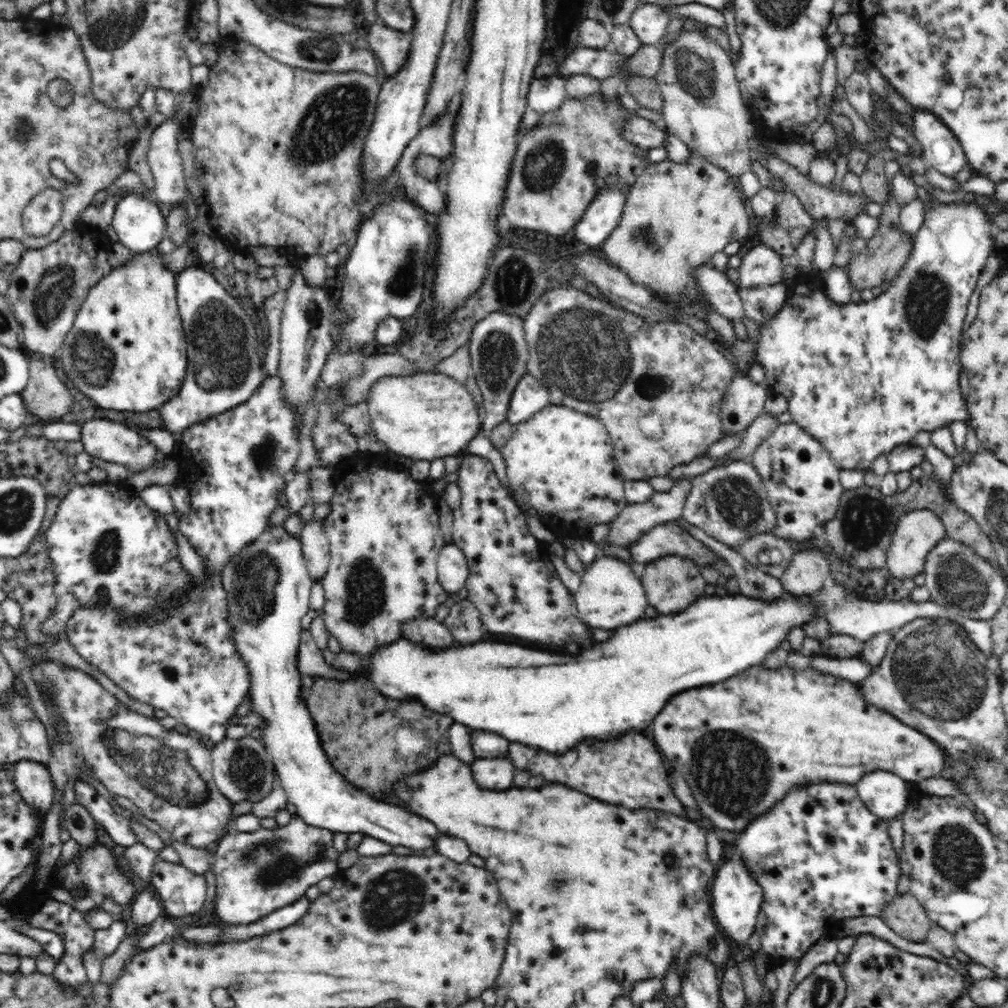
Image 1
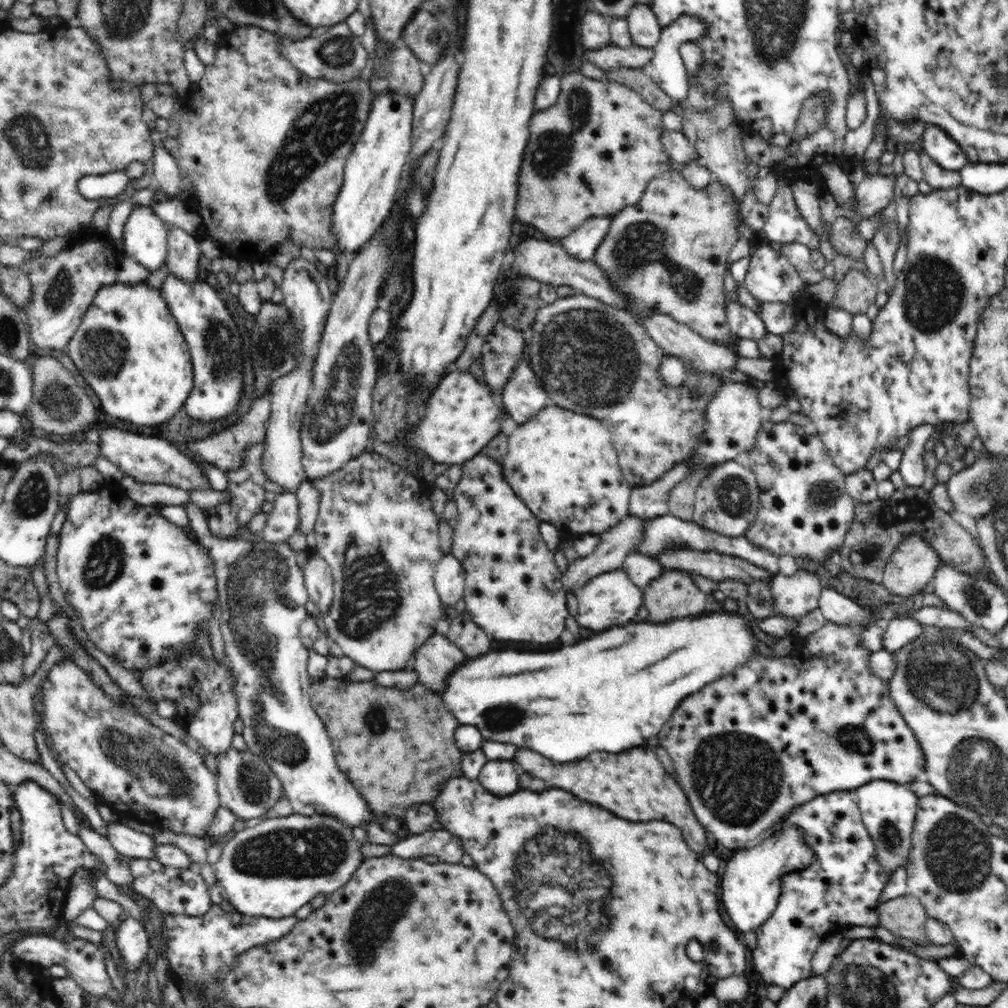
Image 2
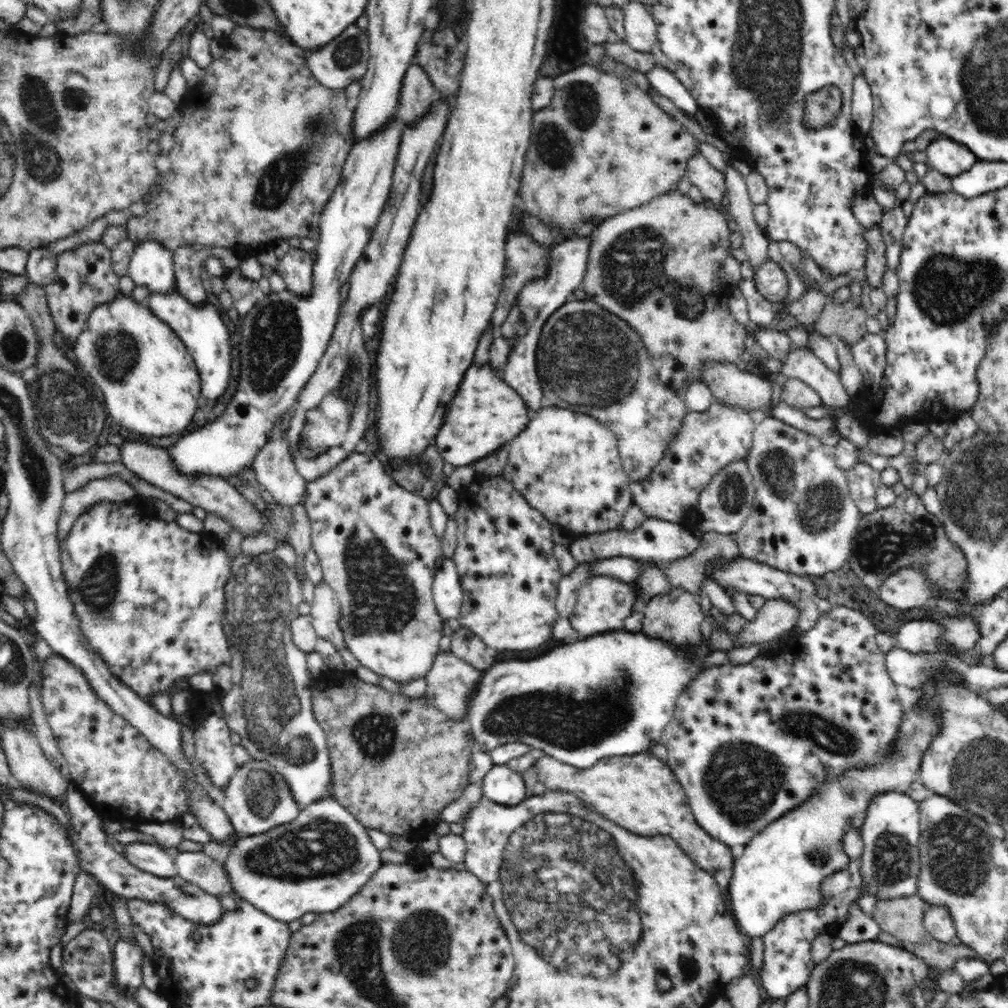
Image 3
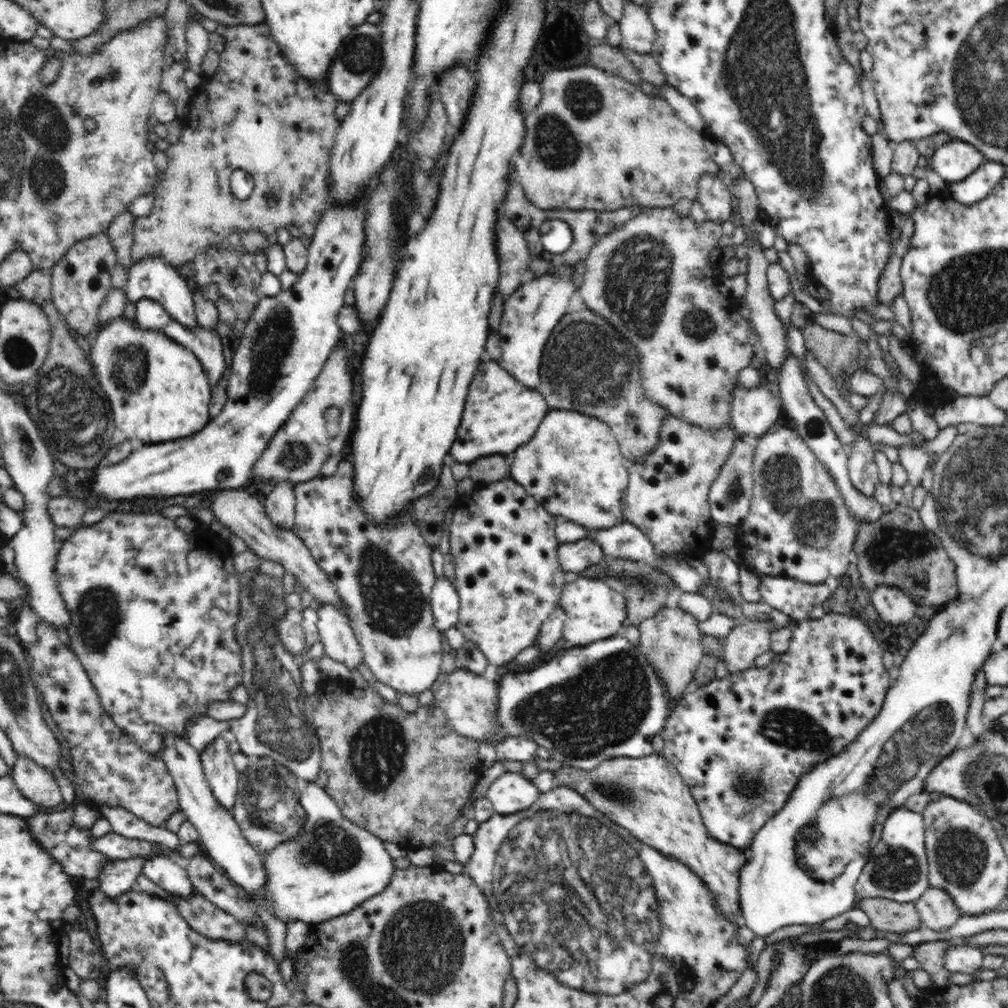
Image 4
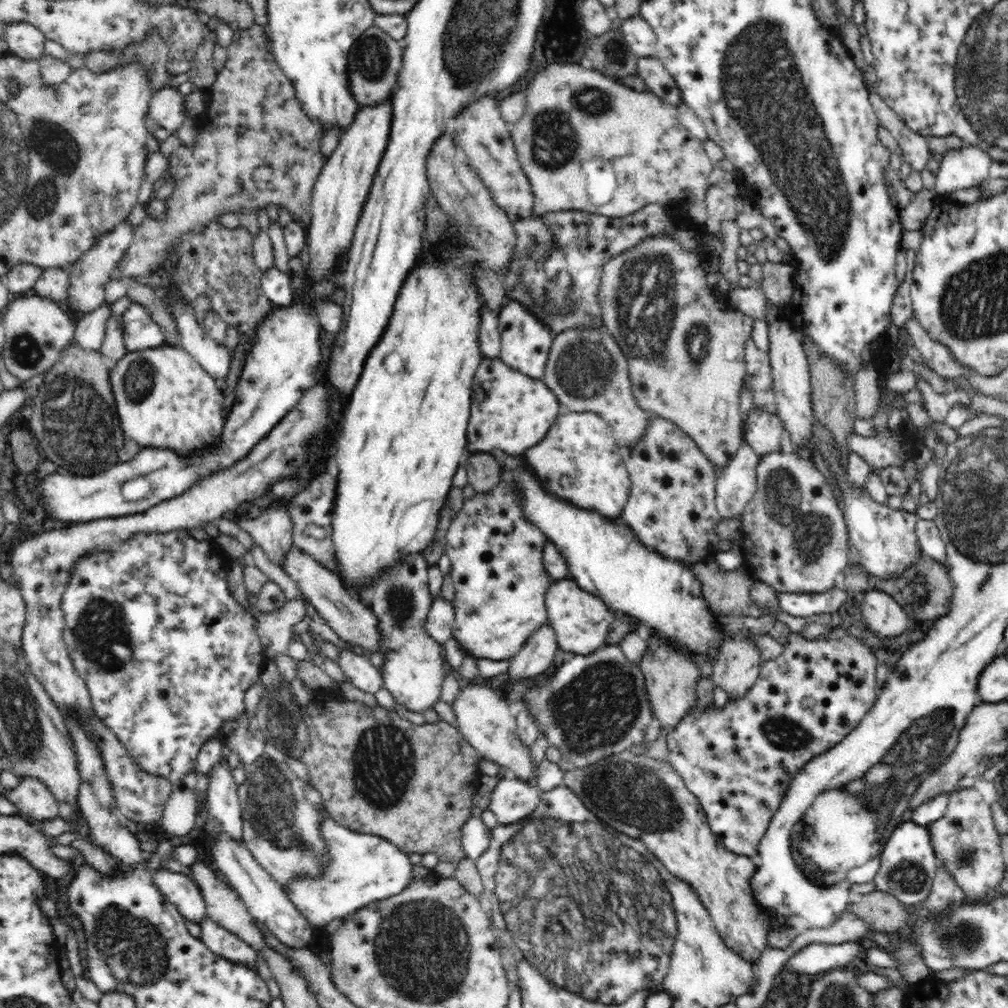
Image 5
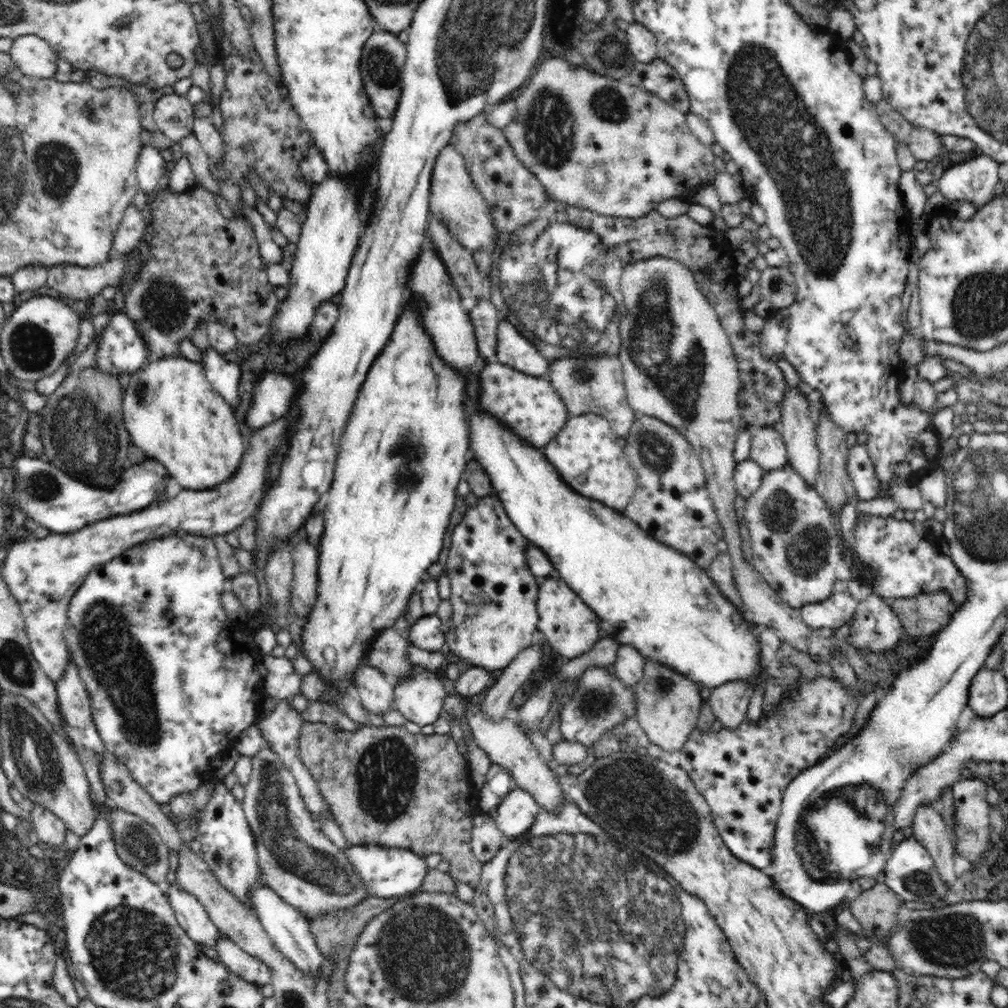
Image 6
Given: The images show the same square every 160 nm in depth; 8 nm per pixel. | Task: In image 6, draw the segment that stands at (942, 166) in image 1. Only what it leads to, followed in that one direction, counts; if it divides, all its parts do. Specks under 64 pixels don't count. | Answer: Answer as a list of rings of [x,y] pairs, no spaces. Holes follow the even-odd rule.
[[[986,156],[958,160],[938,176],[937,188],[950,202],[964,200],[976,208],[994,199],[994,190],[999,179],[999,165]]]

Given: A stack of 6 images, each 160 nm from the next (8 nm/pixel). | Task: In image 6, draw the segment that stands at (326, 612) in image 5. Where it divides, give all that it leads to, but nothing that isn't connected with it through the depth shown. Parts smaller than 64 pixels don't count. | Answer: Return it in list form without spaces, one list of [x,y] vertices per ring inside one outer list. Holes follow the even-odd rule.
[[[395,627],[384,628],[372,640],[368,652],[364,654],[367,664],[381,673],[395,676],[397,679],[408,678],[414,672],[414,665],[408,660],[406,651],[408,641]]]

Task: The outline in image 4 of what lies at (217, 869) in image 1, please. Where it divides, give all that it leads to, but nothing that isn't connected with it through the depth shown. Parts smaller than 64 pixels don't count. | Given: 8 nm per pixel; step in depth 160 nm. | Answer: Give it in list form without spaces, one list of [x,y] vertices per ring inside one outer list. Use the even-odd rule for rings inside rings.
[[[302,784],[299,799],[305,810],[304,829],[296,839],[283,842],[264,855],[267,882],[263,900],[283,922],[303,920],[318,924],[381,894],[392,881],[396,866],[383,841],[346,819],[319,784]]]

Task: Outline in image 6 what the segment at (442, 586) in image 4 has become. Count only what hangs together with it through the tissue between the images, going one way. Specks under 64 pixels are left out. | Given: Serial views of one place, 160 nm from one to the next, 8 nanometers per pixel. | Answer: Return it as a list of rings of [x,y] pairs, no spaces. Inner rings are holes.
[[[437,615],[424,616],[414,626],[405,626],[406,624],[399,621],[394,627],[414,646],[428,652],[446,650],[445,635],[440,631],[441,621]]]

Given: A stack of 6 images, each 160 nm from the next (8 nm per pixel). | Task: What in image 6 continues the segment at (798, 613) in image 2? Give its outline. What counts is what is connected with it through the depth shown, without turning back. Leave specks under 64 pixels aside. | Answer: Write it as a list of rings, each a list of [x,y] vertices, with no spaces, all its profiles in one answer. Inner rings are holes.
[[[726,682],[714,688],[709,698],[712,712],[724,728],[738,728],[746,720],[746,710],[752,698],[752,684],[747,682]]]

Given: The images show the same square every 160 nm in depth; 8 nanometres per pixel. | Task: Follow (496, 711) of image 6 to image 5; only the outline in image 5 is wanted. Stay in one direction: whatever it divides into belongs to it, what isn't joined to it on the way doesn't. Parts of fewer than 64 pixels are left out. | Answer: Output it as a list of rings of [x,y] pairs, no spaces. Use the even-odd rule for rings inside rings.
[[[546,622],[532,634],[528,642],[509,660],[510,682],[532,678],[547,671],[547,668],[560,660],[560,652],[552,625]]]

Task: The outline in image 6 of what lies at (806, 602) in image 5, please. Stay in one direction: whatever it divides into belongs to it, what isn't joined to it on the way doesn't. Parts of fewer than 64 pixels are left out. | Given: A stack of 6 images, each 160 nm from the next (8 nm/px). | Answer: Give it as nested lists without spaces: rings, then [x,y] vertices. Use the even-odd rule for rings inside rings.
[[[856,579],[836,585],[832,594],[816,604],[806,604],[800,611],[803,622],[811,629],[839,629],[849,622],[858,603],[862,601],[862,588]]]

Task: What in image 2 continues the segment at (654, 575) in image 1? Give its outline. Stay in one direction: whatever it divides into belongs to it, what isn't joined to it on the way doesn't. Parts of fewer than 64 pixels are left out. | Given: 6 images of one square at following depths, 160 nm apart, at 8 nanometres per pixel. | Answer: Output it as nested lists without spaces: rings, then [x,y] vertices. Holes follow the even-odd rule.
[[[664,568],[662,576],[643,588],[643,606],[648,610],[648,623],[699,618],[706,610],[706,593],[695,585],[689,573]]]

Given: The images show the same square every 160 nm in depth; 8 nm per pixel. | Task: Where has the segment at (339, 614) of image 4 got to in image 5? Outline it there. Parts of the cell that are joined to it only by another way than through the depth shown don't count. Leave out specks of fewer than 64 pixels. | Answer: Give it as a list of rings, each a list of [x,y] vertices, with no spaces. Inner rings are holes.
[[[345,642],[339,652],[339,666],[351,683],[368,694],[376,694],[384,687],[384,679],[379,669],[372,665],[368,657],[352,651],[352,644]]]

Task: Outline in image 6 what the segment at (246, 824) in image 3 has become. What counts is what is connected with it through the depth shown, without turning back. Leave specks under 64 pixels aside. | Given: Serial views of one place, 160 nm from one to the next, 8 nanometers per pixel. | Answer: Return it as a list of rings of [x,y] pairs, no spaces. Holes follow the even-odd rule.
[[[266,748],[251,758],[253,764],[249,784],[245,787],[241,803],[245,818],[253,831],[256,841],[259,868],[264,884],[276,892],[284,902],[305,915],[308,921],[320,914],[332,914],[334,910],[350,910],[369,897],[366,888],[361,886],[360,877],[353,872],[350,862],[342,862],[340,850],[321,832],[302,798],[293,774],[284,766],[278,755]]]

